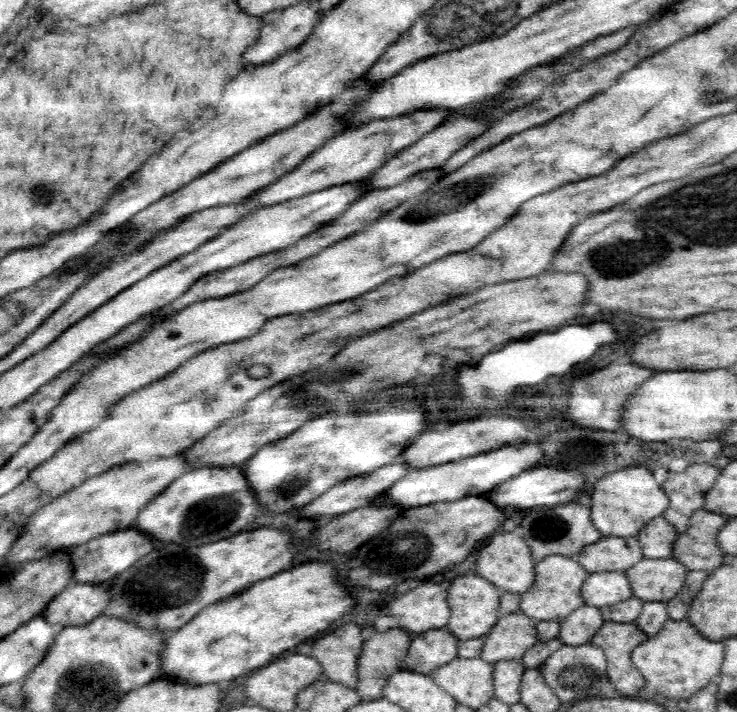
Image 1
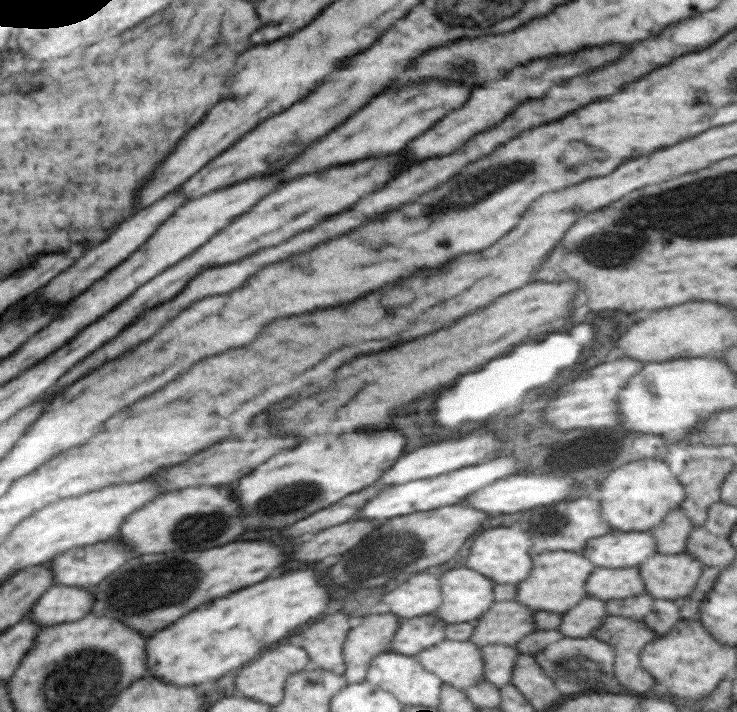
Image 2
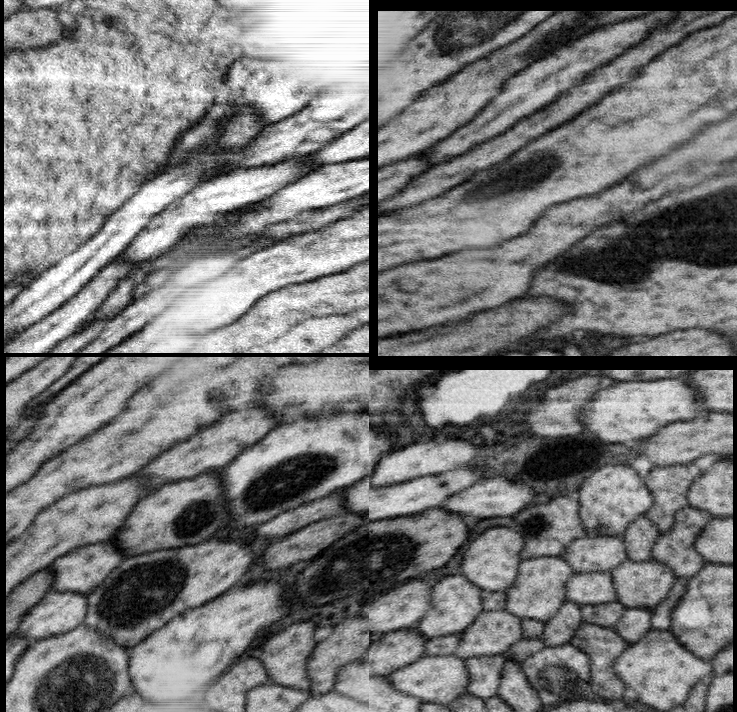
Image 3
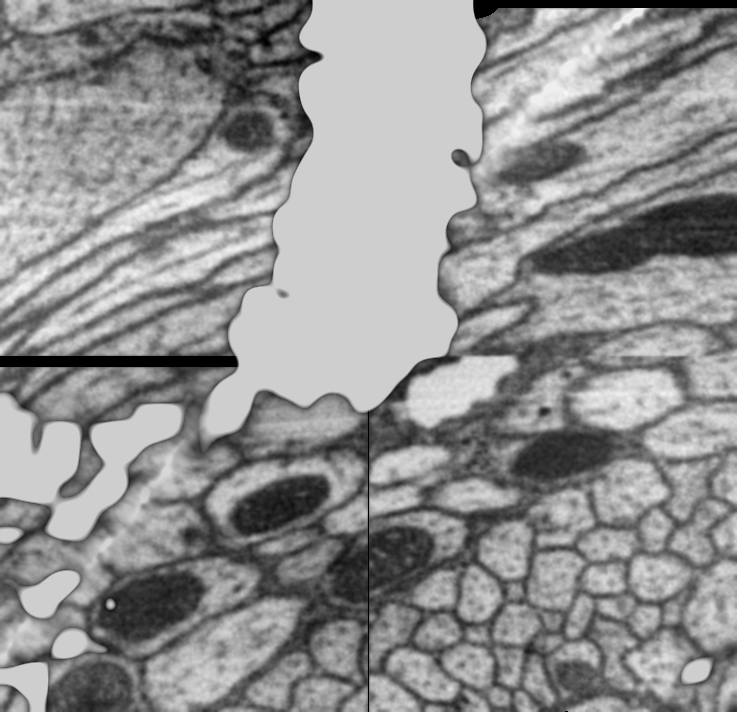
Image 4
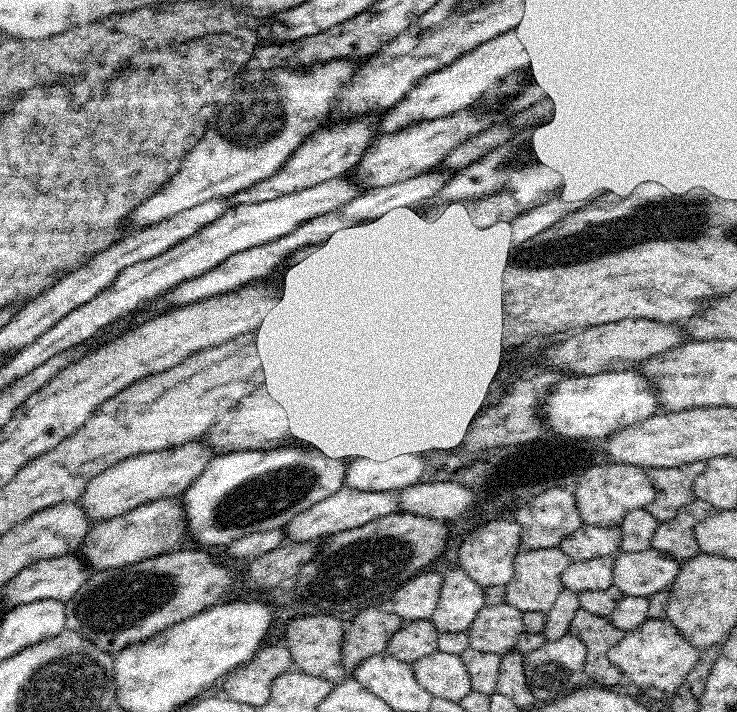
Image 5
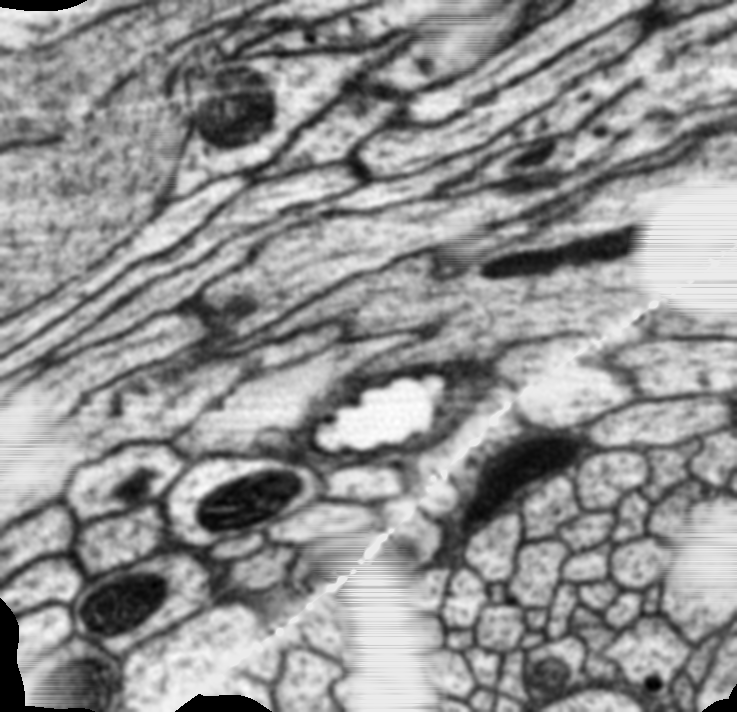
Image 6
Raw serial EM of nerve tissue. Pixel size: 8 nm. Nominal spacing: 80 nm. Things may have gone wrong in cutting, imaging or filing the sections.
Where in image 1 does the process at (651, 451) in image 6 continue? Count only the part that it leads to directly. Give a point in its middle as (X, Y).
(686, 490)

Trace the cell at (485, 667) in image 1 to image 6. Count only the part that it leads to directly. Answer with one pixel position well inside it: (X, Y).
(447, 671)

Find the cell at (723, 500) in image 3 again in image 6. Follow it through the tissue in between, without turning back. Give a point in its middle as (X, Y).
(722, 451)

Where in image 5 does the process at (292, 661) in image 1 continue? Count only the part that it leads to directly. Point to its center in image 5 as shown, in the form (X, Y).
(253, 685)

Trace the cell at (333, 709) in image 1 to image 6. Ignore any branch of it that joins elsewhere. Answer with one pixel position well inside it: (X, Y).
(305, 706)

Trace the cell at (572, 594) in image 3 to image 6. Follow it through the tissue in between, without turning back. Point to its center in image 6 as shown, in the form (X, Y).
(595, 563)

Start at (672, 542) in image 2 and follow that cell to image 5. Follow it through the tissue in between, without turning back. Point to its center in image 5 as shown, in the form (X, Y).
(639, 526)

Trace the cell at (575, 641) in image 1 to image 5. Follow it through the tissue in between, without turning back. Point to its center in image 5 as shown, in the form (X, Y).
(560, 616)

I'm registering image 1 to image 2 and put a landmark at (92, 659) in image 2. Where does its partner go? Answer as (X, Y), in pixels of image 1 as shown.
(91, 668)

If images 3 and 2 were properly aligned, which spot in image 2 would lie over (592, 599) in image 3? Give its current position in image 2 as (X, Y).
(611, 590)

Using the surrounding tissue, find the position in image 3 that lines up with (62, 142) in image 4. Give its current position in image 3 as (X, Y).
(70, 123)

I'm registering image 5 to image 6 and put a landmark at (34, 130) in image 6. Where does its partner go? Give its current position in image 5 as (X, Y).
(28, 122)

